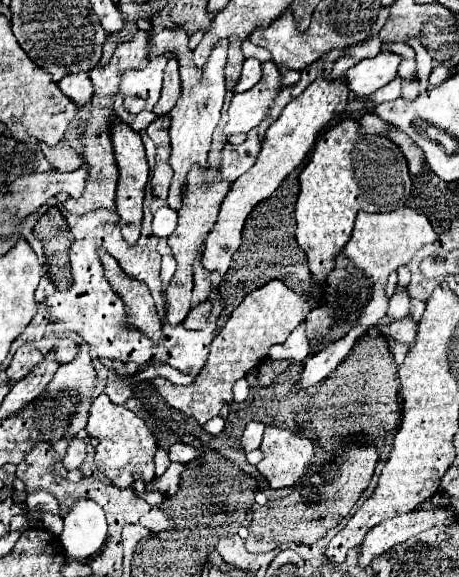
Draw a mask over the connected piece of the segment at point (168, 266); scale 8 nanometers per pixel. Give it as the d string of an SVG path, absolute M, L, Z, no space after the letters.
M171 255L163 257L163 263L161 263L161 283L163 283L163 299L165 299L165 287L169 285L173 273L175 273L175 259Z

